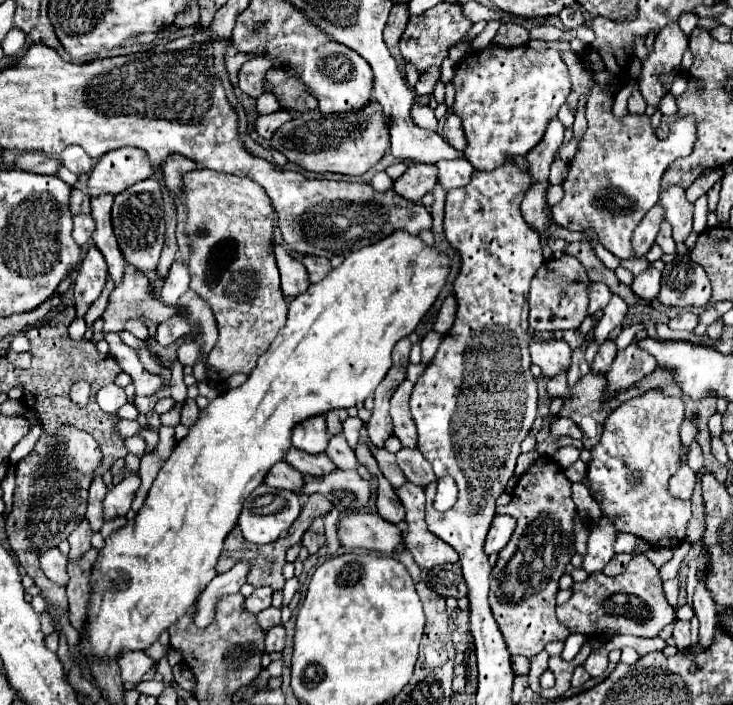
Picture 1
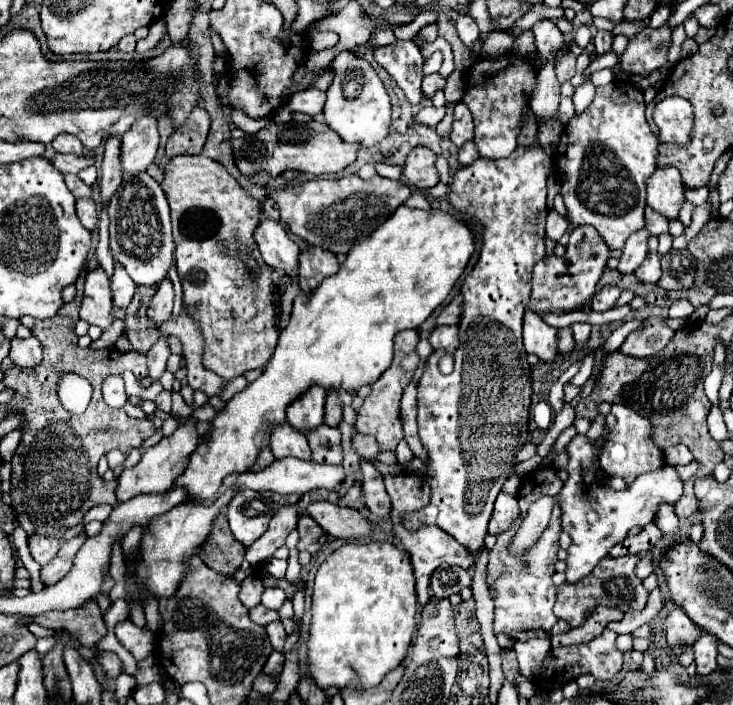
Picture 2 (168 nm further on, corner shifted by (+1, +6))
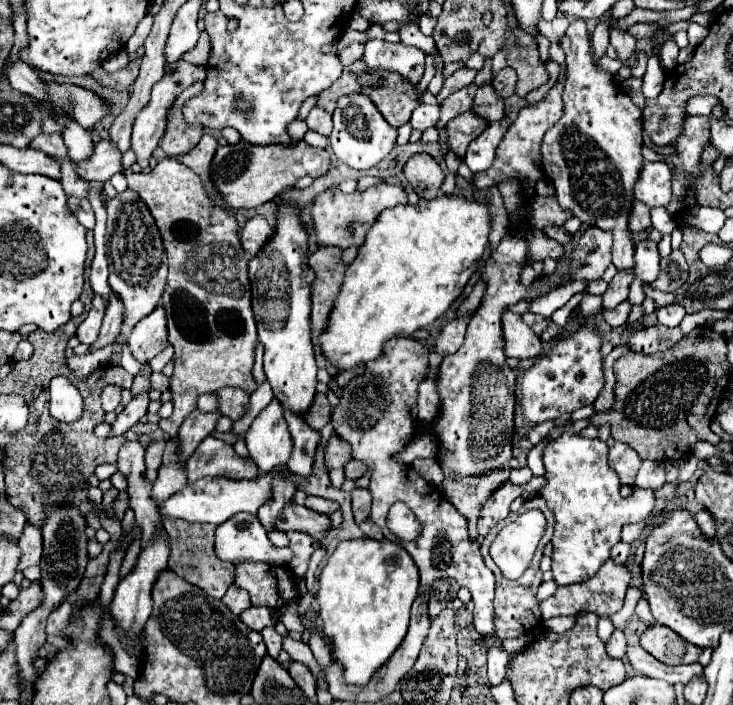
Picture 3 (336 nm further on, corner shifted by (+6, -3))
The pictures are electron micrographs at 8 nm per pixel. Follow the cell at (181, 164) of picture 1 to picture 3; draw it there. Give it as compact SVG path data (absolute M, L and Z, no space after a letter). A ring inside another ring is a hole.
M192 83L190 87L186 87L174 101L174 105L170 107L170 113L168 113L168 127L166 127L166 133L160 141L160 147L164 149L166 155L170 157L178 157L178 155L184 155L186 151L194 149L196 143L200 141L202 137L202 127L188 127L188 123L184 123L182 119L182 105L184 101L192 99L194 95L198 95L202 91L202 83Z

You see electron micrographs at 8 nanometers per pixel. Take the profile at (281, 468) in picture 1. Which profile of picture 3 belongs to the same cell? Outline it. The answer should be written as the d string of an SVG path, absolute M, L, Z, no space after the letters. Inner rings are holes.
M208 435L186 461L188 481L194 483L202 477L228 477L228 479L250 479L256 477L258 467L252 459L236 455L234 447Z

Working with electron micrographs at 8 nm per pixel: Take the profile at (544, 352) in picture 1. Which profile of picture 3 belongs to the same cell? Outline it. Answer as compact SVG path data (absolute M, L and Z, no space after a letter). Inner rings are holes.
M504 311L502 313L502 337L504 353L516 359L536 359L542 351L542 341L532 333L532 329L522 323L520 315Z

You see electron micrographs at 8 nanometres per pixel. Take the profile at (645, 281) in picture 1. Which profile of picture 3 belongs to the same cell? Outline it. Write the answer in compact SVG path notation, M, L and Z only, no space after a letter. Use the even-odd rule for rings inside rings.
M644 239L640 245L636 245L636 277L652 283L660 273L660 255L658 245L650 239Z

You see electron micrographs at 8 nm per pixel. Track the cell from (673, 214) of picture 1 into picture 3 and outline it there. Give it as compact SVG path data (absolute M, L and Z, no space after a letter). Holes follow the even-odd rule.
M644 161L640 177L634 183L634 197L648 207L666 207L670 203L670 177L666 163Z

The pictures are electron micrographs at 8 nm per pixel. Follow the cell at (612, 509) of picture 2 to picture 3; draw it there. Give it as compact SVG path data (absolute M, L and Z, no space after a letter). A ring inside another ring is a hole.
M568 419L564 433L550 441L542 453L546 487L540 495L554 513L552 575L558 585L582 583L596 575L600 565L610 559L612 545L620 541L620 529L626 523L644 521L654 507L654 493L650 489L634 489L628 499L620 495L622 483L608 464L608 452L606 442L574 433L572 419Z

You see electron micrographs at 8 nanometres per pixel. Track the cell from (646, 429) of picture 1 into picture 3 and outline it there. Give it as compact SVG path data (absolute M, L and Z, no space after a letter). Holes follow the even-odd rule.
M614 443L614 445L610 447L608 463L610 463L610 467L618 473L620 481L622 481L624 485L632 485L642 461L640 461L640 457L636 455L636 451L632 451L632 447L628 447L628 445L624 445L624 443Z

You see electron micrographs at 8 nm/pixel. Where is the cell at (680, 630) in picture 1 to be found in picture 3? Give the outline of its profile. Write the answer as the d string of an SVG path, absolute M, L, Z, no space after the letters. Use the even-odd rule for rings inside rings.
M658 623L640 635L640 645L666 665L694 663L702 655L700 647L680 639L676 633L672 633L672 629L660 627Z

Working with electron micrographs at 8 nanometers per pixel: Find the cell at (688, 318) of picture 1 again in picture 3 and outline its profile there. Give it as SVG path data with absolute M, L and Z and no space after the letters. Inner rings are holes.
M672 303L672 305L666 305L666 307L656 307L656 317L658 317L658 323L666 325L666 327L678 327L680 321L684 319L686 311L684 307Z

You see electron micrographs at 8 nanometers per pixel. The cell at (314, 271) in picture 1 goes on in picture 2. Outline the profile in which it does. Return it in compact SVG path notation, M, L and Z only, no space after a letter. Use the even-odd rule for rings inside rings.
M309 248L303 250L299 256L299 288L303 292L311 292L319 286L319 282L339 270L339 262L335 254L325 252L321 248Z

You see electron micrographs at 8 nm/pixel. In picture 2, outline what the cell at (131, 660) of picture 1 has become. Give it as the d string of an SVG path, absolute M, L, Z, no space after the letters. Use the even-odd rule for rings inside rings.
M125 620L115 626L115 636L123 644L123 648L127 648L133 654L137 662L145 660L153 652L153 632L149 628L143 630L137 628L133 622Z

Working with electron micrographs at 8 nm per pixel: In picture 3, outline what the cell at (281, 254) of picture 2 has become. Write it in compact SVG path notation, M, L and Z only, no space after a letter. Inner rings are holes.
M256 215L244 223L240 241L250 255L256 255L256 251L260 251L260 247L266 243L270 235L272 235L272 225L262 215Z

